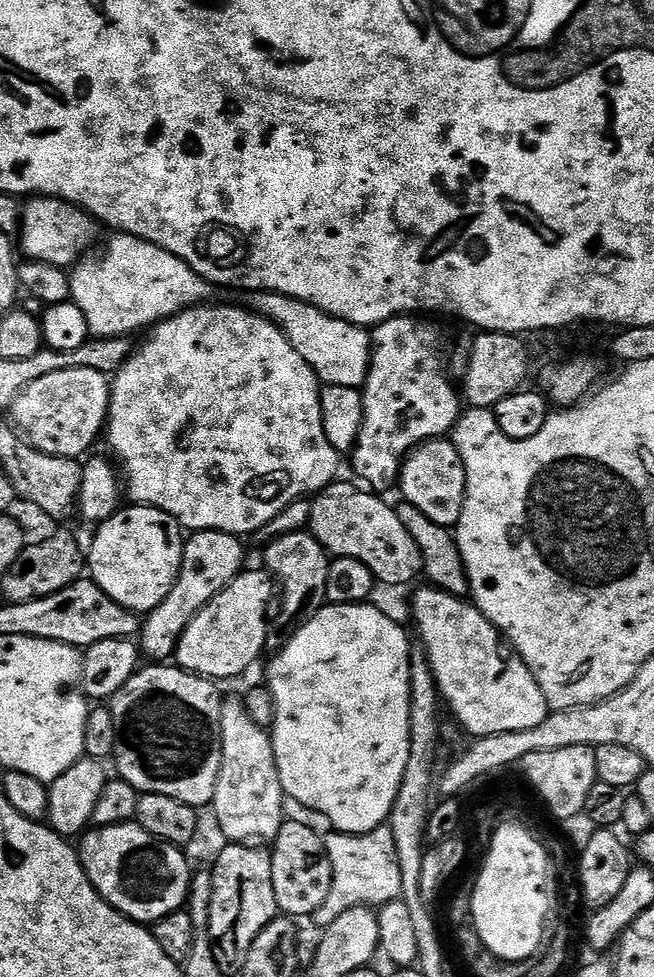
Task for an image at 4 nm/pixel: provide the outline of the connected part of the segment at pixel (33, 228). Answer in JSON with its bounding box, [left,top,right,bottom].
[18,196,98,270]

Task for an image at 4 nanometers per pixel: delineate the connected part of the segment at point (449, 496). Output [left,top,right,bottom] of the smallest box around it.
[402,438,466,526]

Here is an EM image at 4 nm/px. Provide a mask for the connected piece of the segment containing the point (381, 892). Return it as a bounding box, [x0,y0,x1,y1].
[312,826,402,928]

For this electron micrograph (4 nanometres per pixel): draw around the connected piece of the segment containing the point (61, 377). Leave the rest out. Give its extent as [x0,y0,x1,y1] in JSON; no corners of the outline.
[10,368,110,458]

